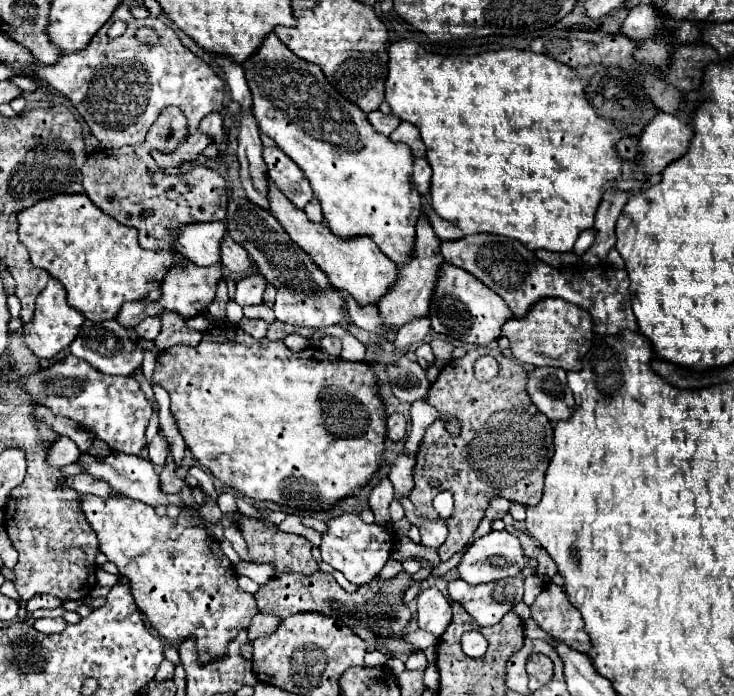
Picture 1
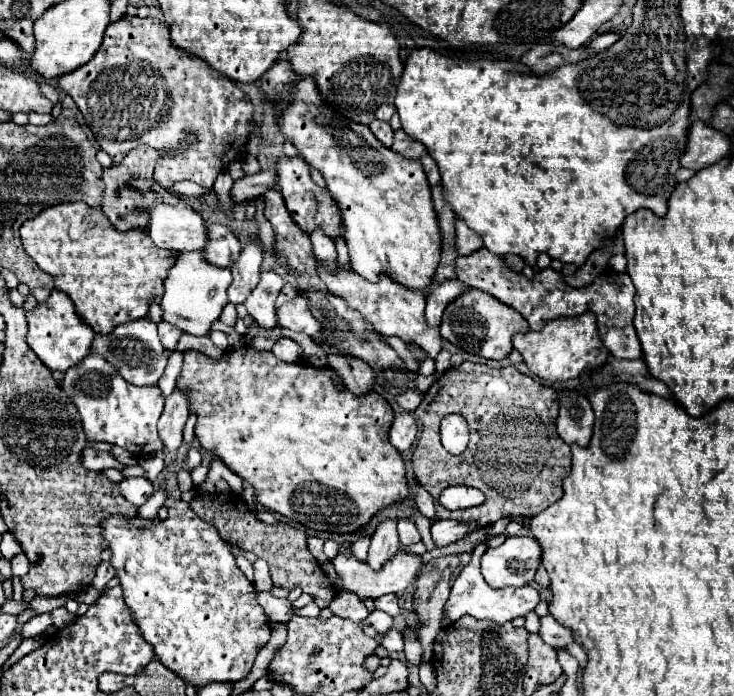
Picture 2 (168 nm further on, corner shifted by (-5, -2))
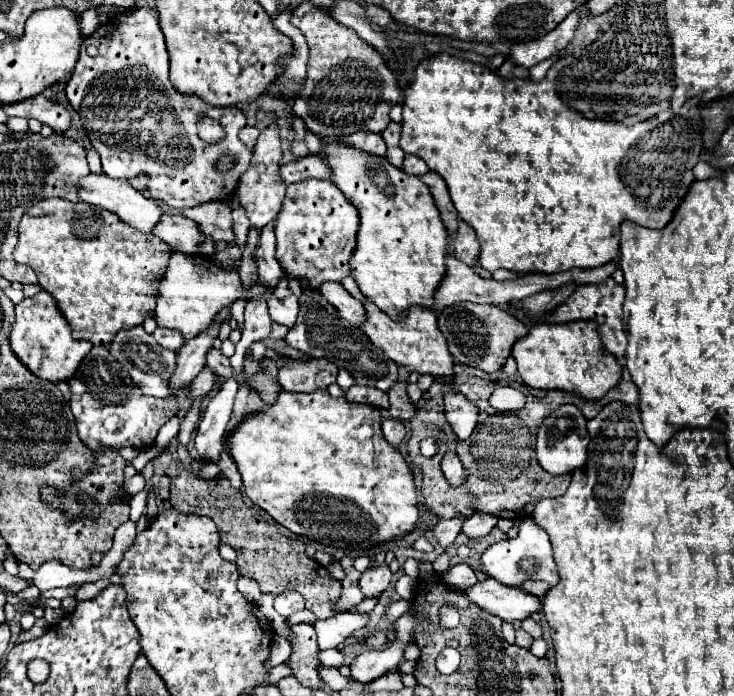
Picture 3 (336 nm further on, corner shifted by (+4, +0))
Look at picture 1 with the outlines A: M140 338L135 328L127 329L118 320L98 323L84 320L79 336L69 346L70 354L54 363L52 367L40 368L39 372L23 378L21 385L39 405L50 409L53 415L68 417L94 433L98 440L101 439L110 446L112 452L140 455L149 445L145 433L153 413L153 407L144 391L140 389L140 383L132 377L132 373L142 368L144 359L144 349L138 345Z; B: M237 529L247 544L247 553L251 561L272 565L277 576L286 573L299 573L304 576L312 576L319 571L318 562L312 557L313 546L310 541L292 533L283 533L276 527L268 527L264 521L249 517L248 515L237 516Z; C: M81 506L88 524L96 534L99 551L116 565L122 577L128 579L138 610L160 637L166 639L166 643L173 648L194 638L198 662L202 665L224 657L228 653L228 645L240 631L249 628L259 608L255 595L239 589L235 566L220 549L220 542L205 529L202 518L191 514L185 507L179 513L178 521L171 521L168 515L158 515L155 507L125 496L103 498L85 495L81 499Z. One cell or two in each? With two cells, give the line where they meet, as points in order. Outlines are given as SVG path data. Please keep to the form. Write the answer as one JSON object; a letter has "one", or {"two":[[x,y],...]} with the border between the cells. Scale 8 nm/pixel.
{"A":{"two":[[70,352],[102,372],[131,376]]},"B":"one","C":"one"}

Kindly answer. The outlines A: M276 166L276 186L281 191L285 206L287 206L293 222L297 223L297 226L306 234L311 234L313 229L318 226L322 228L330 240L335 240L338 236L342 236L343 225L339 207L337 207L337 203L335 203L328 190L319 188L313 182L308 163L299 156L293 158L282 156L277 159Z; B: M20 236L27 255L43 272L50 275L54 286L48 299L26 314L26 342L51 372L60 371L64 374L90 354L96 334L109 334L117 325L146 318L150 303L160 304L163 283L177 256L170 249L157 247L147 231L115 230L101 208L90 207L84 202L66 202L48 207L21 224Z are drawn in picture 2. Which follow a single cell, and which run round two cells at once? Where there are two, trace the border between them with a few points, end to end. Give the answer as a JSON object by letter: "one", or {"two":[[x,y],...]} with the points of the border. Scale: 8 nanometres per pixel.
{"A":"one","B":{"two":[[53,288],[62,290],[68,296],[73,304],[73,309],[95,334]]}}

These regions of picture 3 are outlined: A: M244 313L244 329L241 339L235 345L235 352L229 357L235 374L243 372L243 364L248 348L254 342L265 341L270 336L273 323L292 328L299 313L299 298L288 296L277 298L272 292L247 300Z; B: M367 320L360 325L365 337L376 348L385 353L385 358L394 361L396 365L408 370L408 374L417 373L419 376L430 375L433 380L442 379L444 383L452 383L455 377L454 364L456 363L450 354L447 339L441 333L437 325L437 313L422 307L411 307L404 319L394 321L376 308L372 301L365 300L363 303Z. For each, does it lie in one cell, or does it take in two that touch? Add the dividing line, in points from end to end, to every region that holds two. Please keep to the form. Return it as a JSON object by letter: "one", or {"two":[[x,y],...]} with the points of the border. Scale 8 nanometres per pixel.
{"A":{"two":[[272,295],[266,301],[266,307],[269,317],[273,322]]},"B":"one"}

